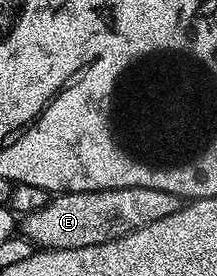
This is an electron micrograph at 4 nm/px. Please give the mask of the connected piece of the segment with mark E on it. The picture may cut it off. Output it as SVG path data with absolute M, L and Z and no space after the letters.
M148 187L60 193L51 196L50 202L40 207L40 211L25 214L24 236L30 240L31 245L42 251L92 247L120 239L140 227L148 227L148 223L156 223L156 219L176 215L183 204L183 198L172 195L172 191L156 191Z

